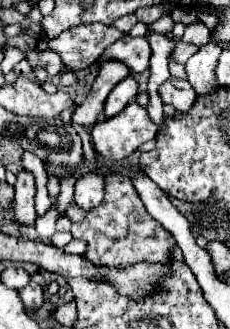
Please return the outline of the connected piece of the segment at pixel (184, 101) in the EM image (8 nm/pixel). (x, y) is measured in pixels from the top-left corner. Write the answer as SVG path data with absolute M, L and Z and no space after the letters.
M174 77L162 83L158 93L164 103L170 103L180 113L188 113L188 109L192 109L192 103L198 99L198 93L192 89L188 81L180 81Z

